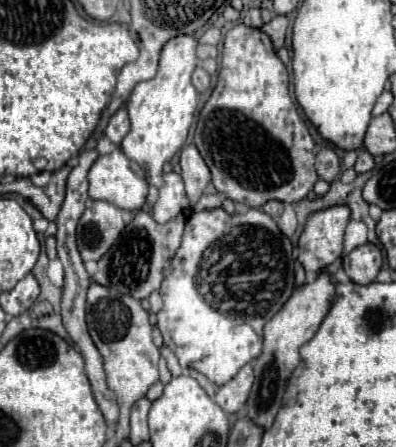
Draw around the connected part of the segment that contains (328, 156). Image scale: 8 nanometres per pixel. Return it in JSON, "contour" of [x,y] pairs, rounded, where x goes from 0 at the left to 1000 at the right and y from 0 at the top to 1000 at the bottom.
{"contour":[[[811,329],[801,338],[795,378],[801,378],[801,387],[806,387],[811,400],[821,400],[821,405],[836,409],[856,391],[856,383],[861,383],[861,360],[856,360],[856,351],[846,347],[846,338],[836,329]]]}

